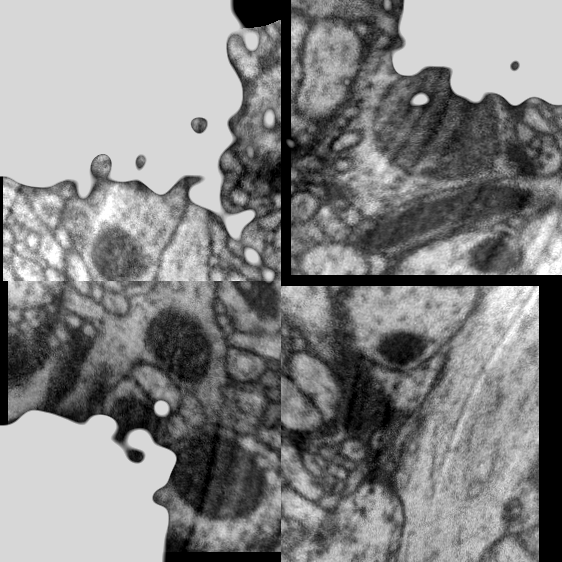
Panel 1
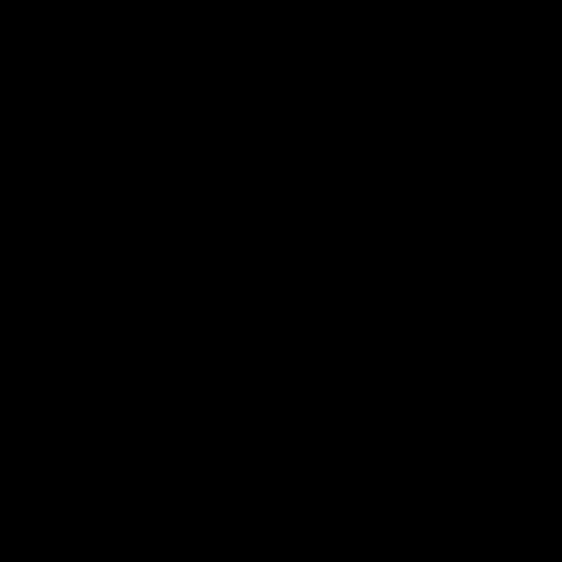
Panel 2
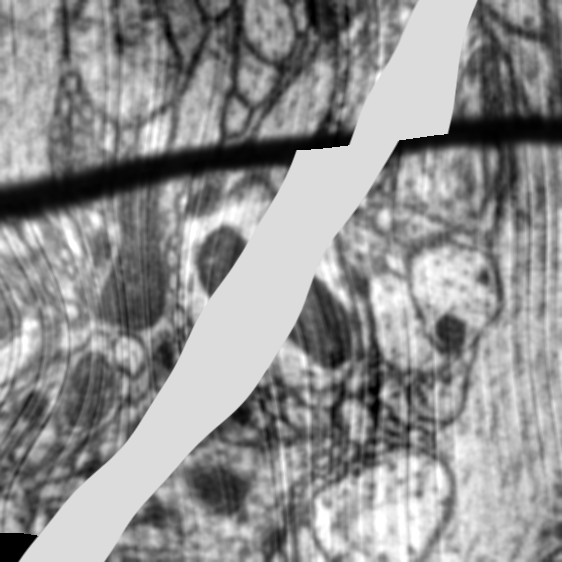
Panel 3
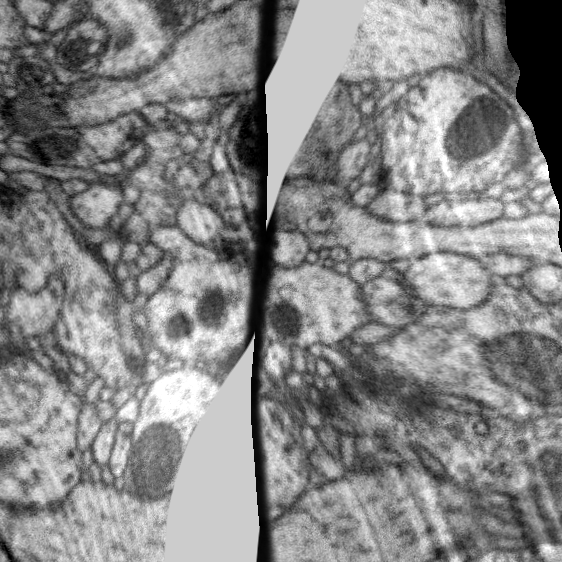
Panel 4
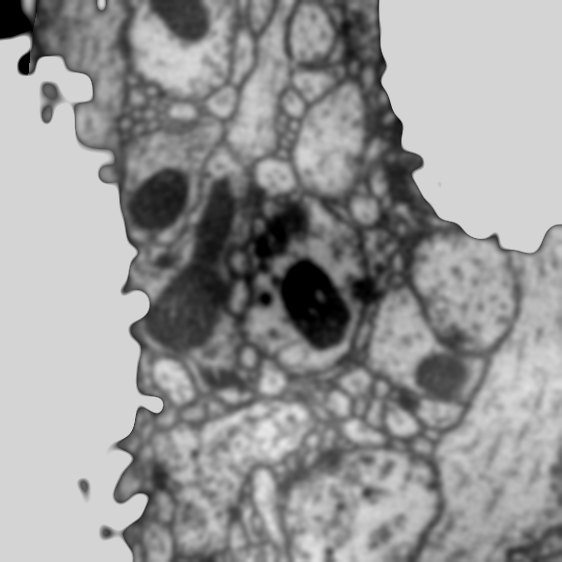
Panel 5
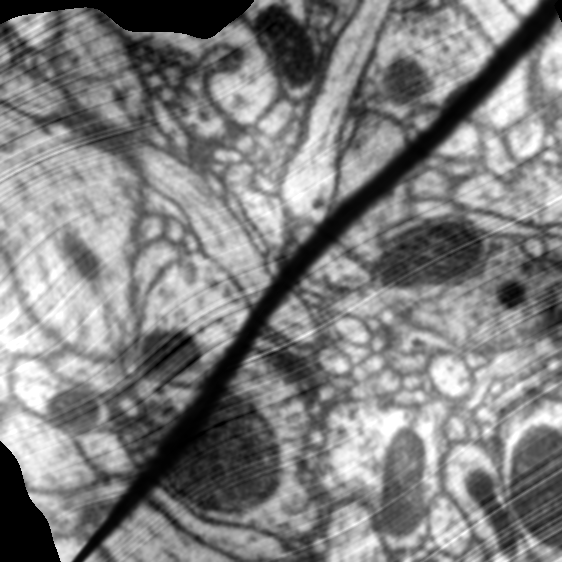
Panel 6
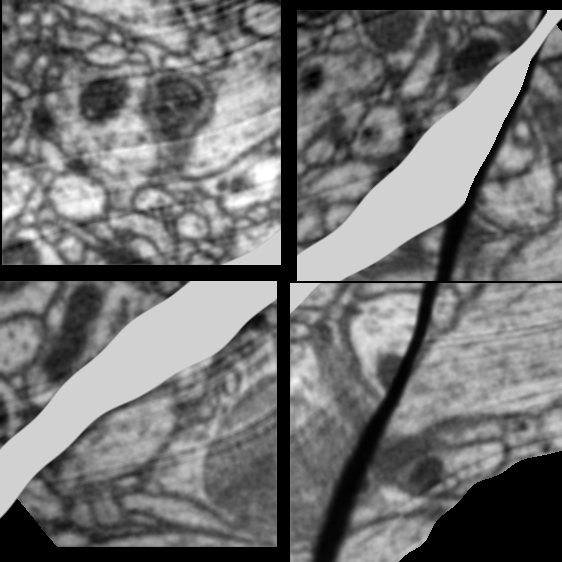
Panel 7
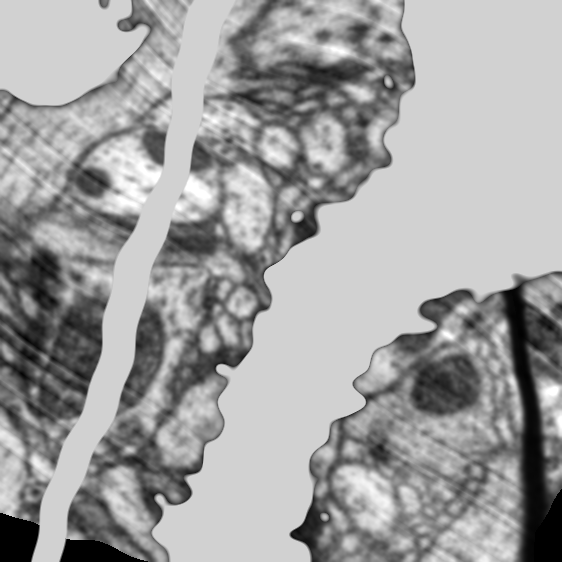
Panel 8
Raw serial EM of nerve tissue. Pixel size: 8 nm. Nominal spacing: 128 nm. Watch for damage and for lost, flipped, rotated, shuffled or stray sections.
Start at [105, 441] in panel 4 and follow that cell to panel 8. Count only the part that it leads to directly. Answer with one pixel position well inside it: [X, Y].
[275, 146]

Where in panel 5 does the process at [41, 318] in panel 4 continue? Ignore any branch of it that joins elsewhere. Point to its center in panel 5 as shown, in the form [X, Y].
[265, 487]

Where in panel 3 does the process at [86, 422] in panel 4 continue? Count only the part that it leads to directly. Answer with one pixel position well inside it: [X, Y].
[361, 428]

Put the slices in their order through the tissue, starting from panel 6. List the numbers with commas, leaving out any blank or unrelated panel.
6, 7, 1, 8, 3, 5, 4

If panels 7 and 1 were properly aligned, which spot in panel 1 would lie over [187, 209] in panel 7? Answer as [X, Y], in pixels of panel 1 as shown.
[229, 255]

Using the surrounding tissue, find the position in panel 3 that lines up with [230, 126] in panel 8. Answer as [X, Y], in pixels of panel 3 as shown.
[423, 392]

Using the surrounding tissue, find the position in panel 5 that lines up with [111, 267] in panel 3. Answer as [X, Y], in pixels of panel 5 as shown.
[154, 283]

